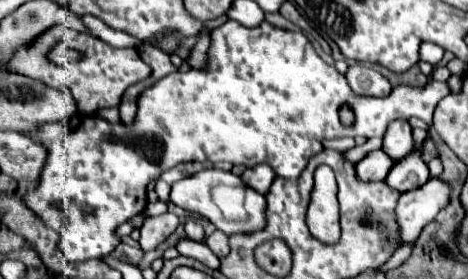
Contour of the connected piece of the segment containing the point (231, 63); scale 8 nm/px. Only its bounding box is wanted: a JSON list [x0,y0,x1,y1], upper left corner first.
[18,21,450,261]

